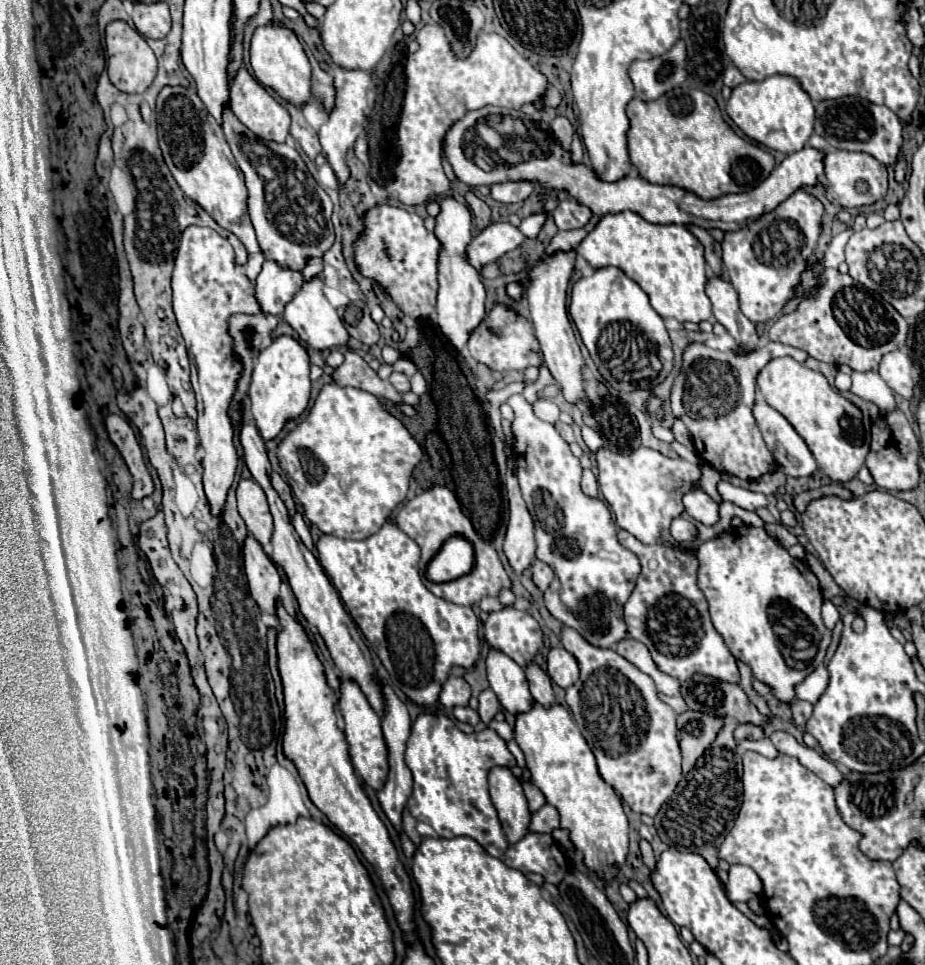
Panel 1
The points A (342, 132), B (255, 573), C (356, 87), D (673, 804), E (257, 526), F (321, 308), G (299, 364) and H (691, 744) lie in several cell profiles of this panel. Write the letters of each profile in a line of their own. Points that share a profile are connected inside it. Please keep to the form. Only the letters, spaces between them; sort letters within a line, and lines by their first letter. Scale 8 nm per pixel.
A C
B
D
E
F
G
H

